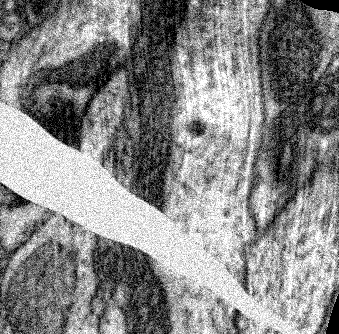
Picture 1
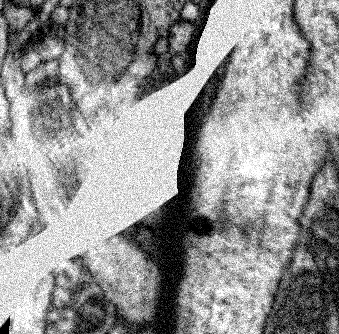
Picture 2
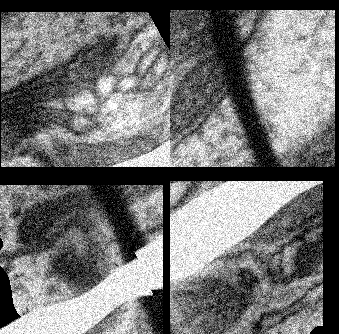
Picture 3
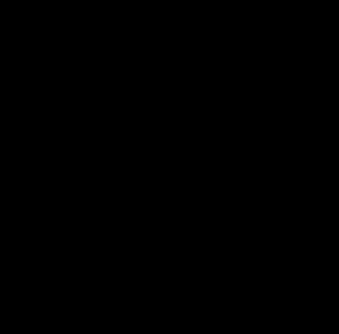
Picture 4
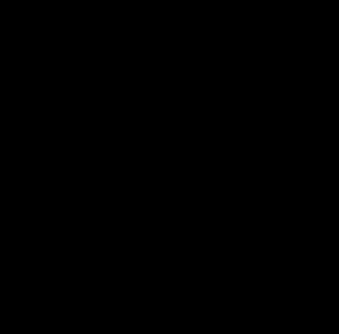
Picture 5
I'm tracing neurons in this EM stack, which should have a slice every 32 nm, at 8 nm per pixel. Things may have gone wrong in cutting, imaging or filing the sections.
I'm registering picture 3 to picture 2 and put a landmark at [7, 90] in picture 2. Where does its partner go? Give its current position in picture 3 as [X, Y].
[273, 307]

